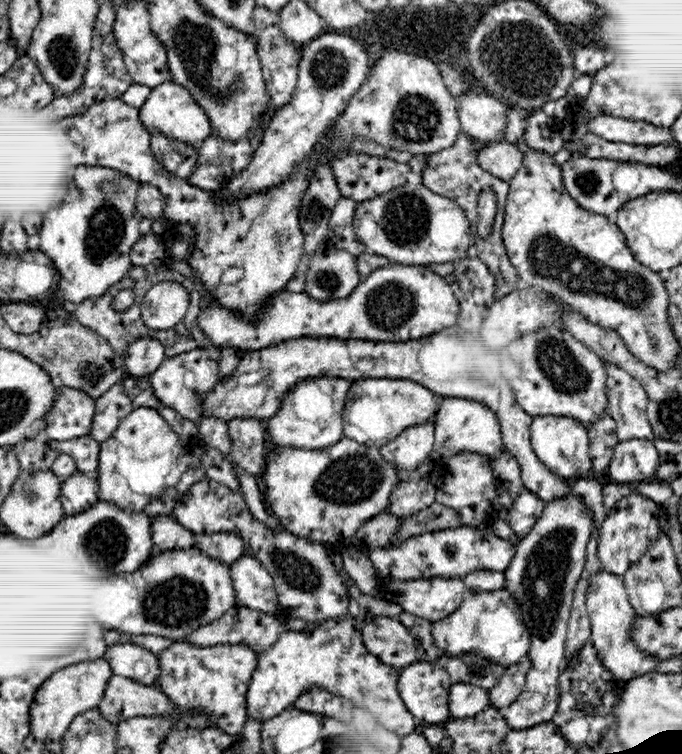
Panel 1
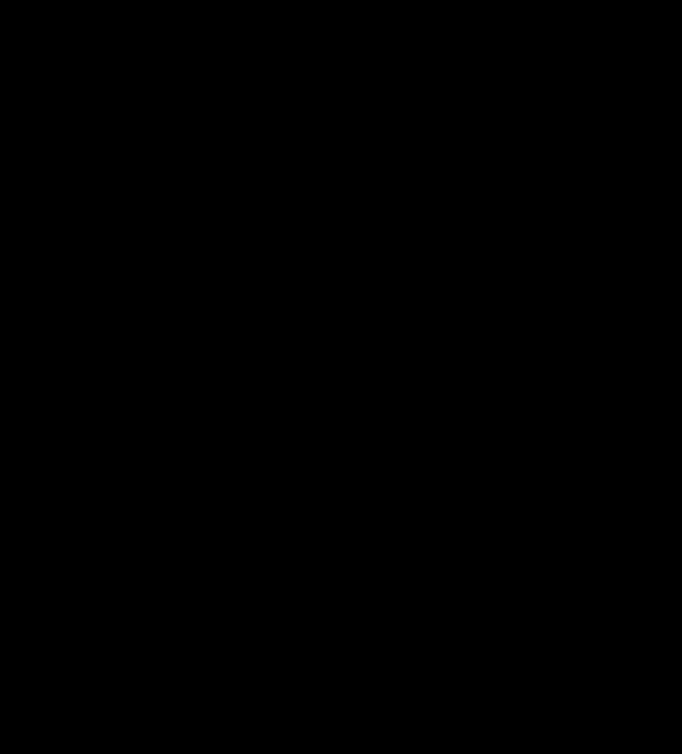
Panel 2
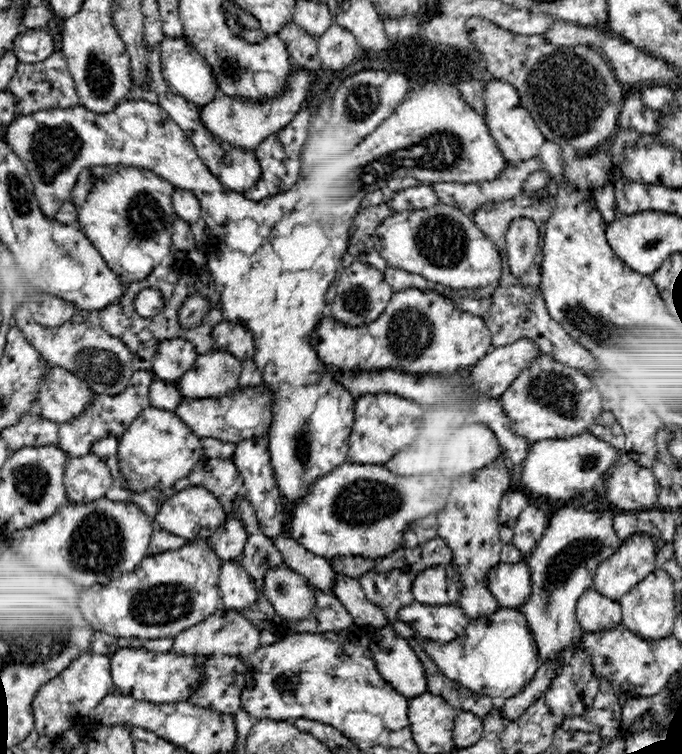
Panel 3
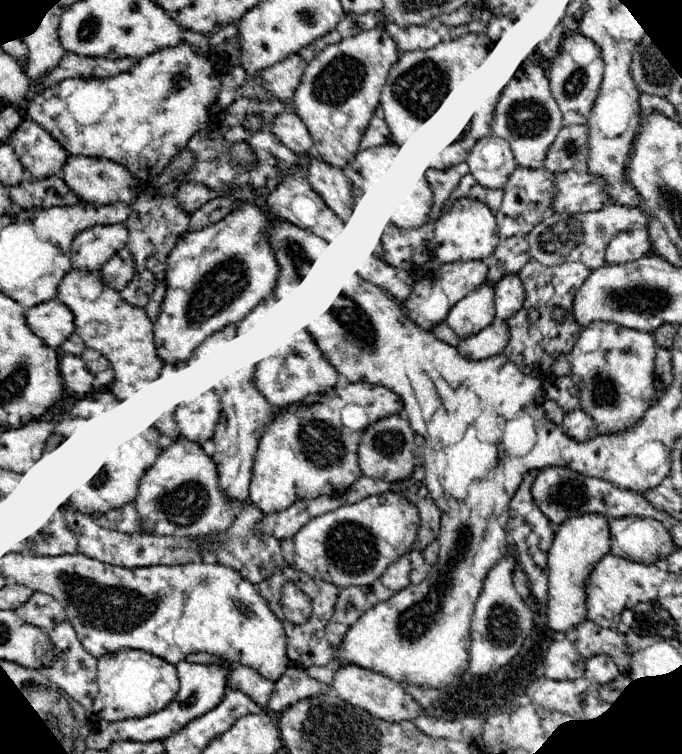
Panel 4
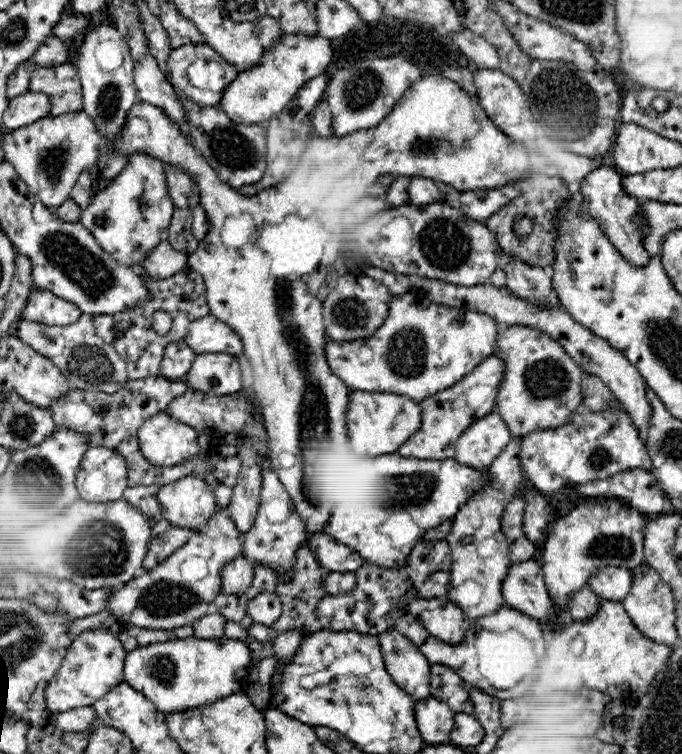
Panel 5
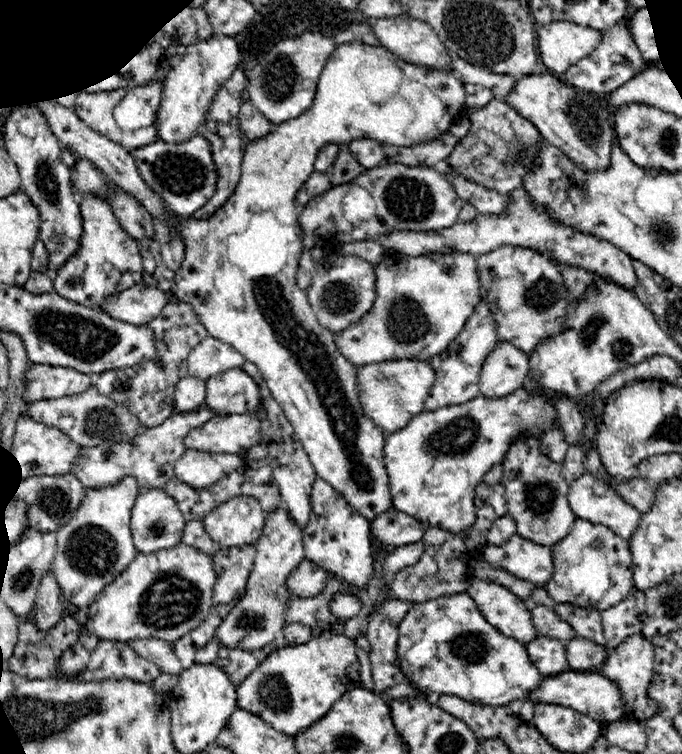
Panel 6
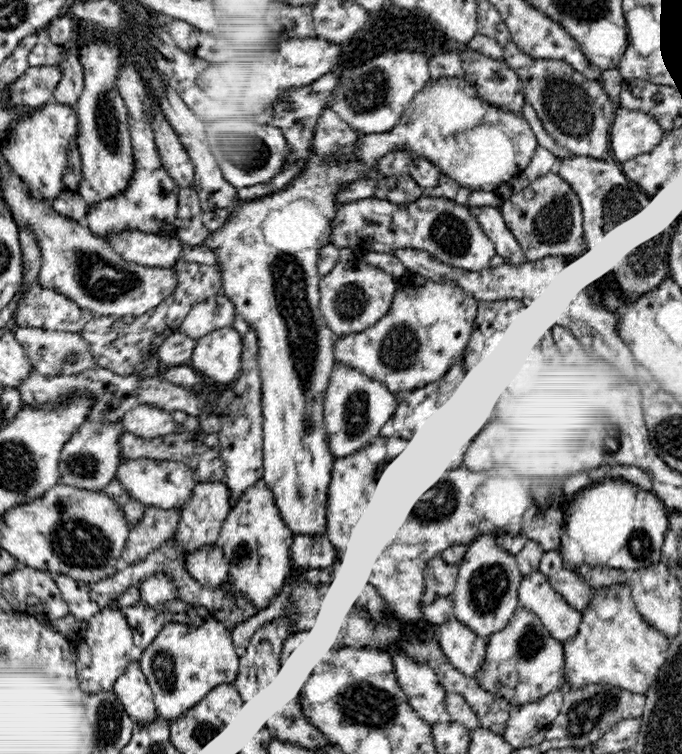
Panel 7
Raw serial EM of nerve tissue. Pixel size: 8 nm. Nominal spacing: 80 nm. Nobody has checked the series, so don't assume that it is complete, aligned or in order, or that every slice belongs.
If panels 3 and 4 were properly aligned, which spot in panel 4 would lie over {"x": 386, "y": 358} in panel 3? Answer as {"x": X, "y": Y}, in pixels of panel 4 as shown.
{"x": 329, "y": 419}

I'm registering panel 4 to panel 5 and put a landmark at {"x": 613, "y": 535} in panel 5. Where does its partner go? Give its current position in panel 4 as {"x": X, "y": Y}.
{"x": 7, "y": 408}

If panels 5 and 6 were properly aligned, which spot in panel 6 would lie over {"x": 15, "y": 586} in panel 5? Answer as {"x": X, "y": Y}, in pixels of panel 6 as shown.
{"x": 103, "y": 658}

